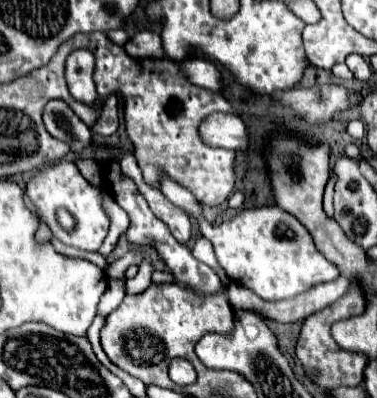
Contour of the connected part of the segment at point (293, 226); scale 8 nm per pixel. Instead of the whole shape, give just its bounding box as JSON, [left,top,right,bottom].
[162,177,340,301]

